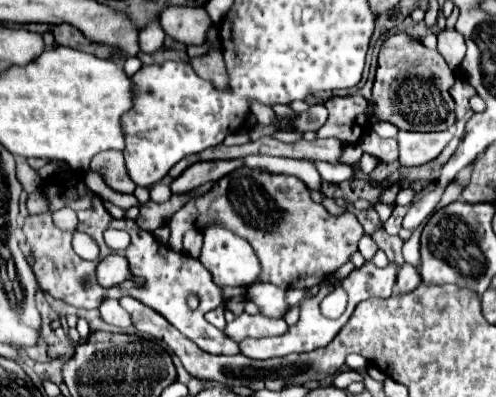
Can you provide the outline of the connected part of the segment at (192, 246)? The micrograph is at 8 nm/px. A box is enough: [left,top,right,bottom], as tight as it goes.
[183,228,203,258]

